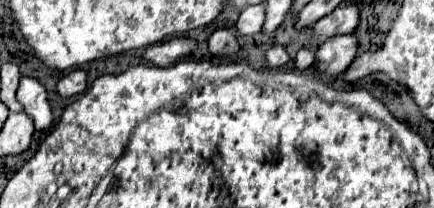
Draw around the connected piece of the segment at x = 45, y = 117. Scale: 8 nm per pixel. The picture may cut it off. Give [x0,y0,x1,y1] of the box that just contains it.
[18,76,52,130]

